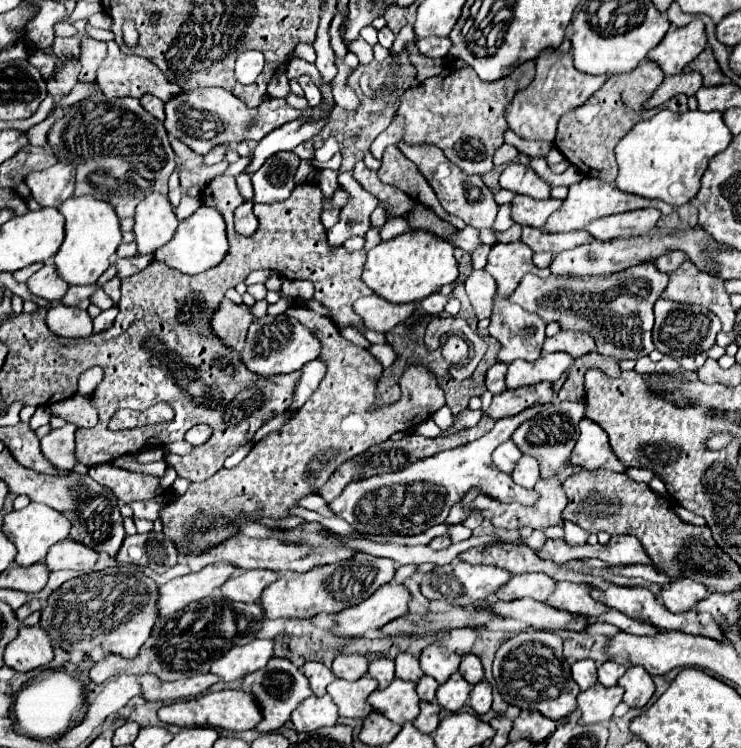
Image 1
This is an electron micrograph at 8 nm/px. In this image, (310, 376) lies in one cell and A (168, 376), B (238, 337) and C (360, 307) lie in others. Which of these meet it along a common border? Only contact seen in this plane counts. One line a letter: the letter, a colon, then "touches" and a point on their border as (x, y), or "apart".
A: touches (294, 390)
B: apart
C: apart

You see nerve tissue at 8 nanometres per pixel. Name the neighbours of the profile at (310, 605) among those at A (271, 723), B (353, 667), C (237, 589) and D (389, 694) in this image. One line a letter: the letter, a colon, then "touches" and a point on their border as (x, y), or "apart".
A: apart
B: apart
C: touches (267, 587)
D: apart

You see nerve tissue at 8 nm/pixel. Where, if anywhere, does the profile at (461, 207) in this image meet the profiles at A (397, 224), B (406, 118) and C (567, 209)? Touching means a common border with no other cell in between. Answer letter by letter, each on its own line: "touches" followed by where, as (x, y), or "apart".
A: apart
B: touches (442, 151)
C: apart

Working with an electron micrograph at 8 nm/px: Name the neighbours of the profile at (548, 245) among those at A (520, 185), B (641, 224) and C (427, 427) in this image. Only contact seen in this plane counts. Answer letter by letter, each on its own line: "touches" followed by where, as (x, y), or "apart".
A: apart
B: touches (589, 234)
C: apart

